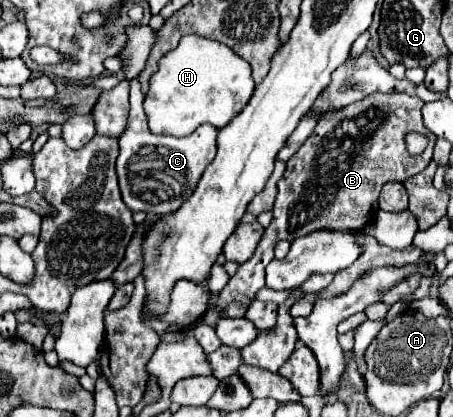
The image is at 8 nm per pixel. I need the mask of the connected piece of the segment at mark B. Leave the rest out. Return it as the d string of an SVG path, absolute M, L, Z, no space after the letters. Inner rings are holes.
M375 93L369 95L367 99L355 103L351 107L351 115L343 117L343 111L333 111L329 117L329 111L317 121L317 127L313 131L313 135L301 145L301 149L287 161L287 169L285 175L279 179L277 183L277 199L275 199L275 207L273 207L273 221L271 225L265 229L255 255L239 265L237 273L229 279L229 283L225 285L225 289L219 293L217 299L217 307L223 309L233 301L239 301L243 305L249 305L257 291L261 287L265 287L265 267L267 263L273 259L273 247L277 241L287 239L293 241L299 235L307 235L315 229L353 229L353 227L363 227L371 215L375 215L375 211L379 209L377 199L379 199L379 191L387 181L405 181L409 177L413 177L423 171L433 159L433 150L437 137L429 133L429 129L423 125L421 119L421 107L425 103L419 97L411 97L405 93ZM407 133L421 133L429 139L425 151L420 155L409 155L407 153L407 145L405 145L405 135ZM313 181L313 189L307 189L307 183Z

